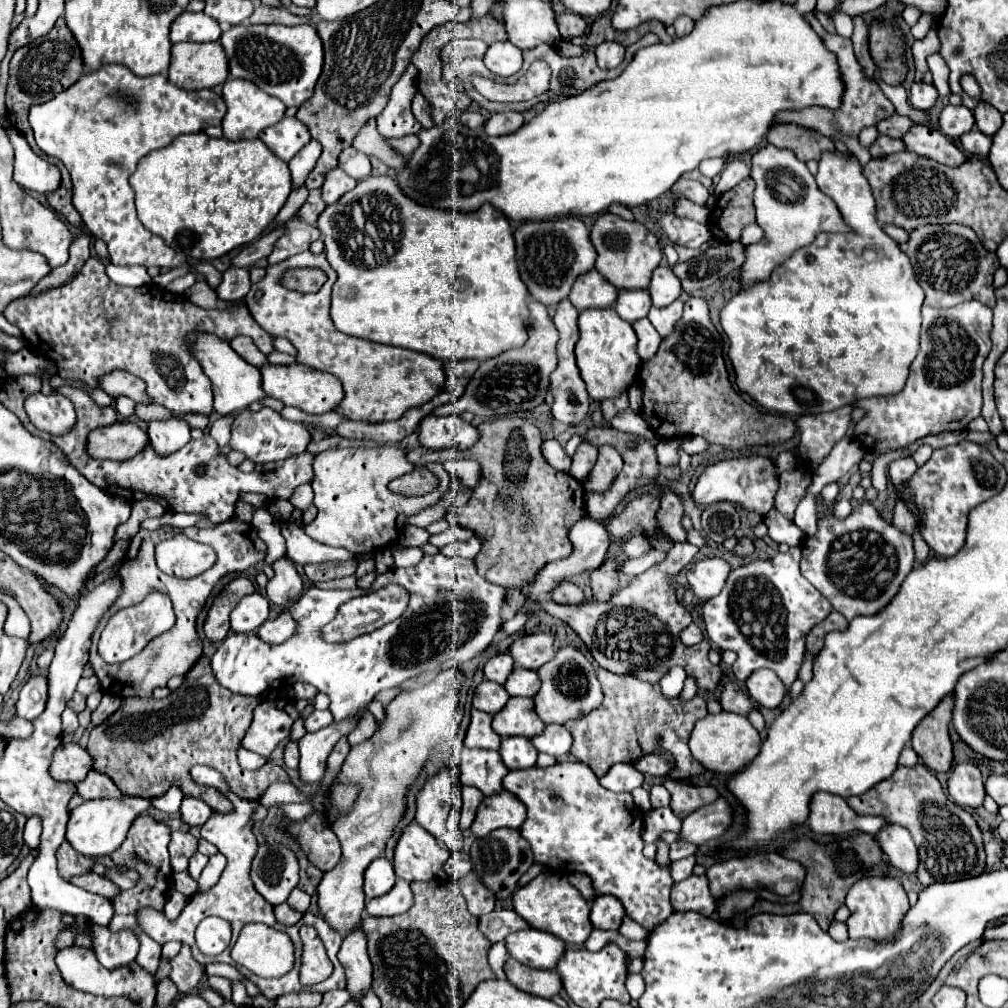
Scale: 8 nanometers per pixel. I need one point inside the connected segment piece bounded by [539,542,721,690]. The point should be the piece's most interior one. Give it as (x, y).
(636, 631)

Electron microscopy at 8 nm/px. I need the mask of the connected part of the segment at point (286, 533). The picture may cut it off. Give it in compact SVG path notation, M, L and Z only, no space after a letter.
M291 520L281 522L281 532L283 538L287 540L287 554L297 562L297 564L309 564L309 562L327 562L327 560L351 560L353 554L345 548L331 548L325 544L319 544L311 536L305 534L301 526L297 526Z

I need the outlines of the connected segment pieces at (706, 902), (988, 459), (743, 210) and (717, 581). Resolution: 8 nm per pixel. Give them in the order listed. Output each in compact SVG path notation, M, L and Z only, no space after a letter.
M689 876L687 880L673 884L671 890L671 904L675 910L683 912L699 912L703 916L711 916L717 908L711 892L707 876Z
M963 440L955 446L935 450L929 462L917 468L917 472L909 480L909 488L921 512L921 534L929 548L939 556L957 554L965 544L969 512L977 504L997 496L1005 484L1007 472L1003 464L999 464L983 444Z
M745 178L729 192L717 198L715 210L709 218L709 228L713 236L721 242L739 240L741 232L747 224L755 222L755 206L753 206L753 178Z
M703 558L687 570L687 582L695 596L709 600L717 596L731 572L731 566L723 558Z

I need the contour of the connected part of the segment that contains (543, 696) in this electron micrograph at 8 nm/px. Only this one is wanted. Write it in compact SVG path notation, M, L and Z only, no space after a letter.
M561 648L557 656L545 666L541 666L537 672L543 686L535 696L535 710L545 724L565 724L567 720L577 720L601 704L603 692L597 680L597 672L593 664L577 648Z

